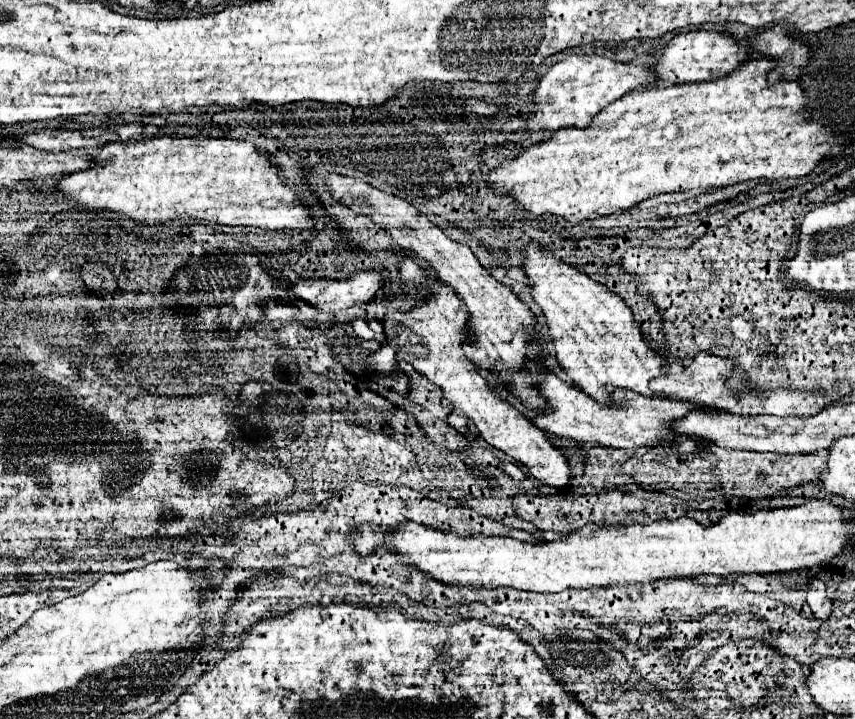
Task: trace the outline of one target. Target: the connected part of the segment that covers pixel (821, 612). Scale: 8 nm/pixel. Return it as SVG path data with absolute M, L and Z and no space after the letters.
M813 578L809 582L809 590L807 590L807 604L811 606L815 618L827 618L831 614L831 600L827 596L825 590L825 582L819 578Z

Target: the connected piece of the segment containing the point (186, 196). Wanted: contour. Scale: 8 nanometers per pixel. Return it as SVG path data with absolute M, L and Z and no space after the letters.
M159 136L145 142L109 142L87 170L63 176L57 192L93 210L109 210L141 224L163 224L191 216L265 230L305 230L315 226L295 188L283 182L267 154L251 142L229 138Z

